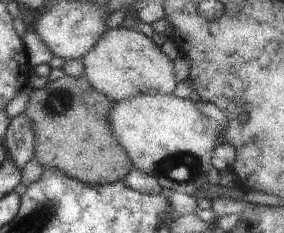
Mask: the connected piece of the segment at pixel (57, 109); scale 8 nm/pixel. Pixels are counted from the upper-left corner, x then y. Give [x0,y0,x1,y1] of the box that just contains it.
[23,75,132,185]

